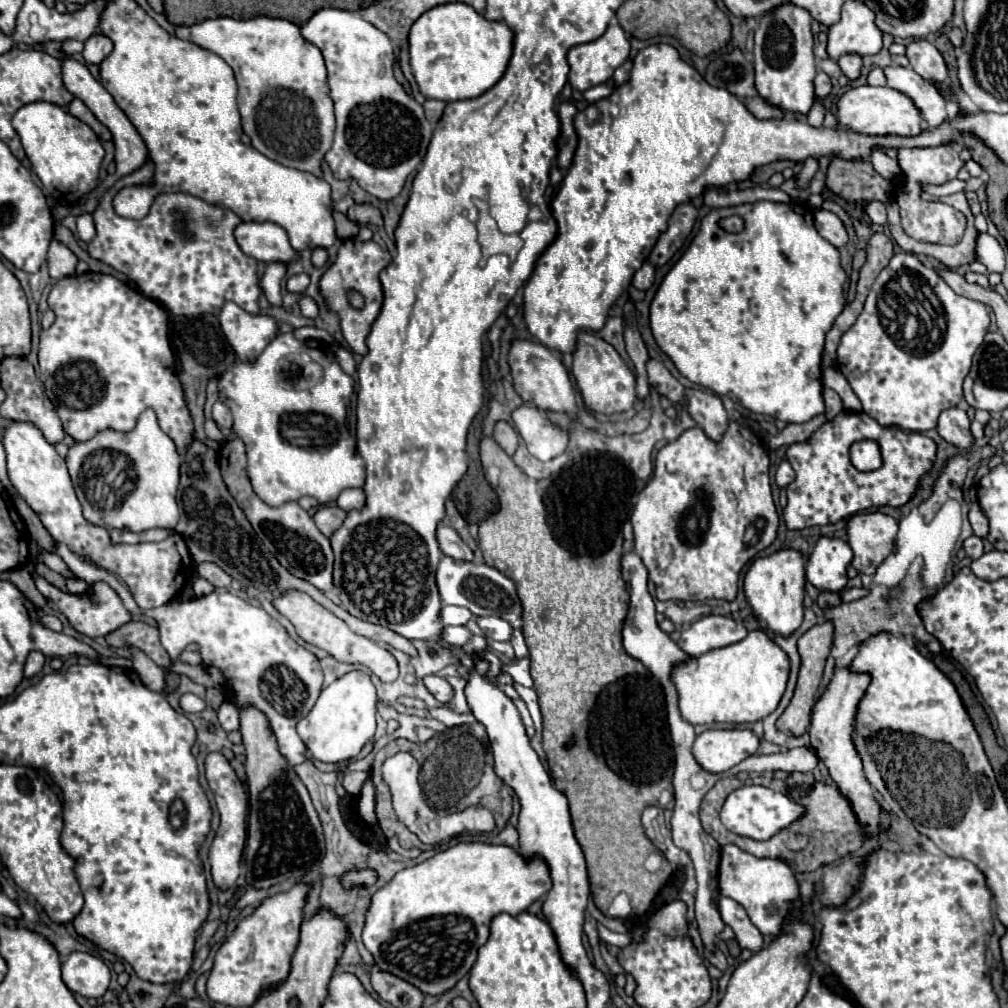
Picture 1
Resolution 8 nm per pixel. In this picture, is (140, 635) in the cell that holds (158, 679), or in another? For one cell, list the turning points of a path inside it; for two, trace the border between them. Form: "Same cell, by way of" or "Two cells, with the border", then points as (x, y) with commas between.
Two cells, with the border (126, 651), (128, 647), (138, 648), (140, 651), (143, 651), (151, 660), (153, 660), (153, 662), (155, 662), (157, 666), (161, 667)

